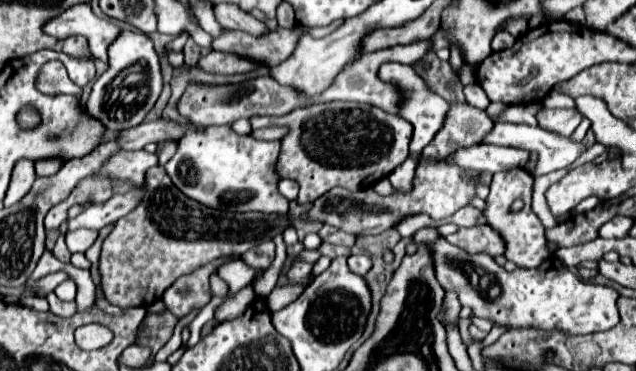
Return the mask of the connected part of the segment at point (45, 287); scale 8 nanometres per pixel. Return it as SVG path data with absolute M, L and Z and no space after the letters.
M58 271L58 273L46 275L46 277L40 279L40 281L28 281L26 285L28 285L28 287L36 287L36 289L38 289L38 295L40 295L40 297L46 297L50 291L56 289L56 285L60 285L62 281L68 281L68 279L70 279L68 273Z

